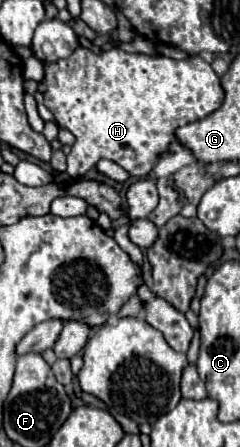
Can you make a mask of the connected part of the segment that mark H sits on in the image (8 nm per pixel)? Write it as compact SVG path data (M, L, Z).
M77 47L71 57L55 63L43 63L47 85L45 107L55 115L59 127L69 129L77 141L67 155L67 175L71 179L83 177L97 165L99 159L111 159L121 165L133 177L145 177L155 165L157 157L167 151L175 139L175 129L191 121L199 121L217 111L223 103L223 87L219 75L201 55L191 55L183 61L167 59L161 55L127 53L123 49L109 49L93 53L85 47Z

